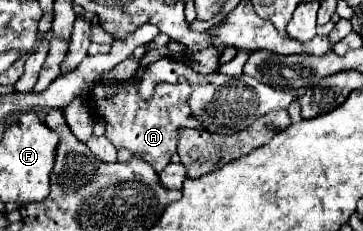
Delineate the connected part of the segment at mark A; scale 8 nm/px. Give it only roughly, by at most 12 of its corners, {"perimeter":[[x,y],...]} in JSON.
{"perimeter":[[186,78],[96,84],[90,102],[104,136],[162,172],[178,130],[200,128]]}

